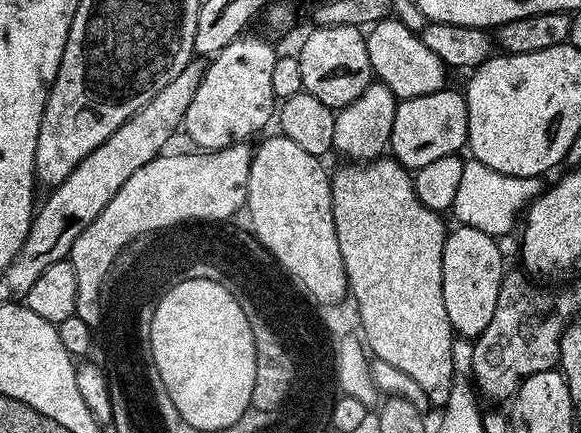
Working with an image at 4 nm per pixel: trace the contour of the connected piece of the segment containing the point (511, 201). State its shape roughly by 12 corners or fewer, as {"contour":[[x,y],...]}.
{"contour":[[468,158],[457,225],[503,238],[544,191]]}

